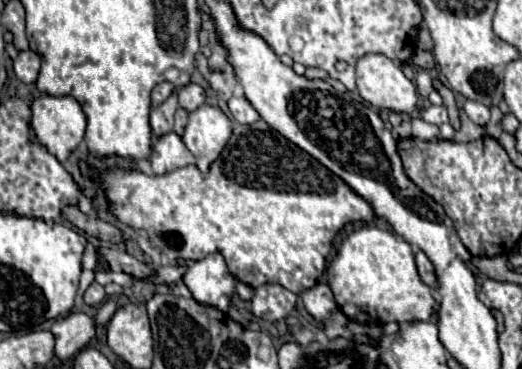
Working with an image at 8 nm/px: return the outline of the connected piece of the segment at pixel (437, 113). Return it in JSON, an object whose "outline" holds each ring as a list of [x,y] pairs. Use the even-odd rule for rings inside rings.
{"outline":[[[431,105],[429,109],[425,109],[425,111],[421,113],[421,117],[423,117],[423,121],[427,121],[427,123],[441,125],[441,123],[445,123],[445,121],[447,121],[447,109],[445,109],[443,105],[441,105],[441,107]]]}

